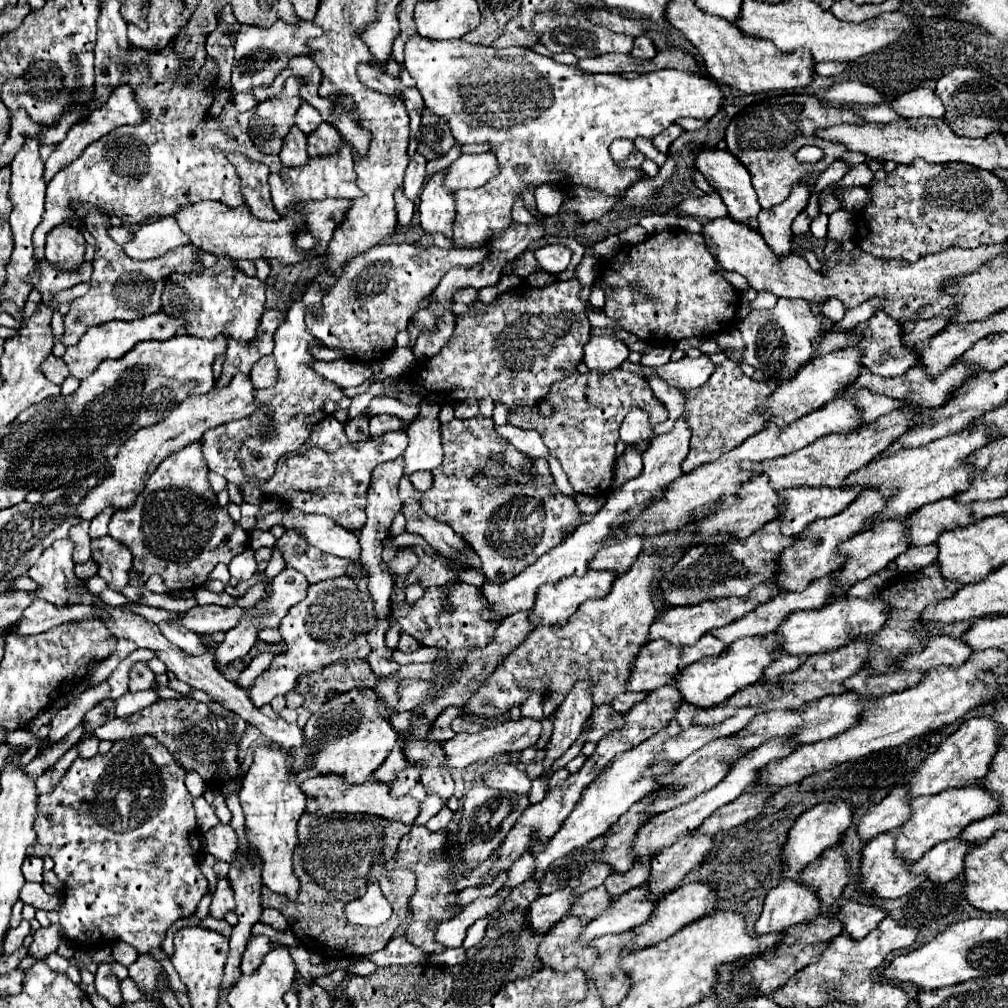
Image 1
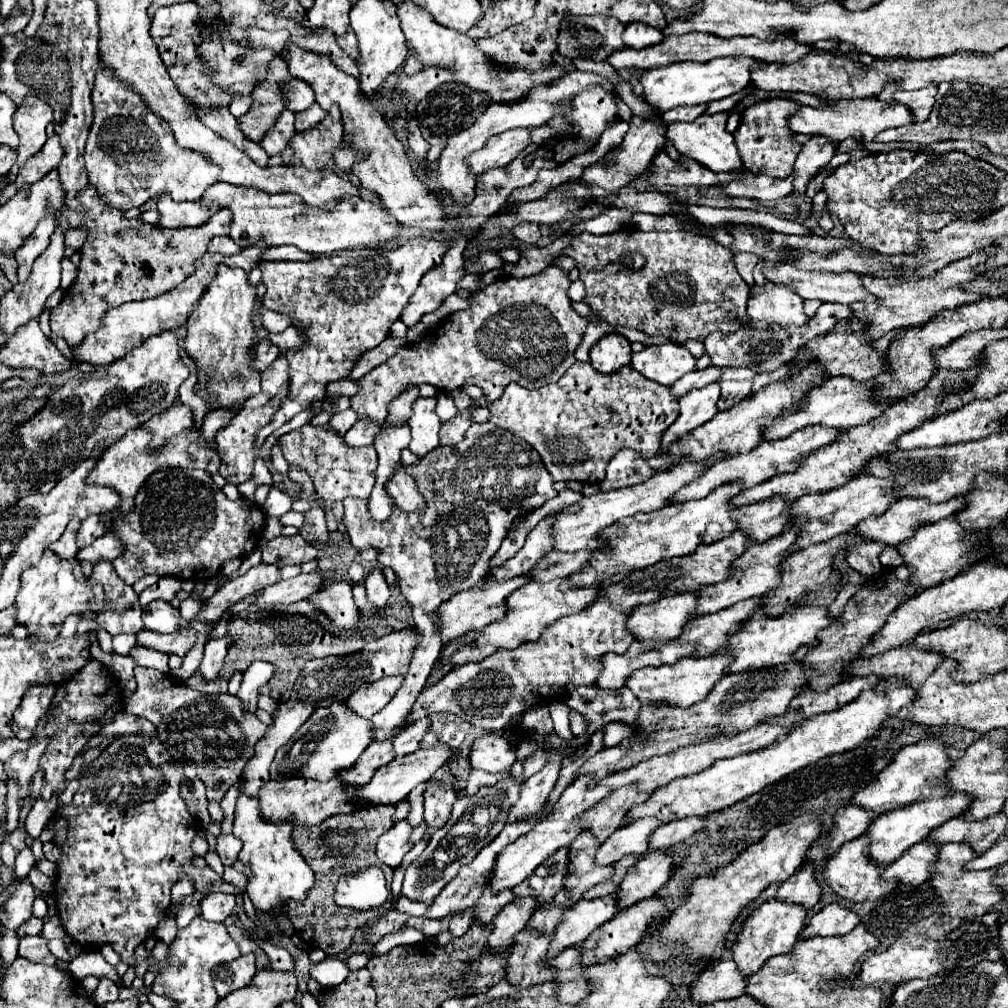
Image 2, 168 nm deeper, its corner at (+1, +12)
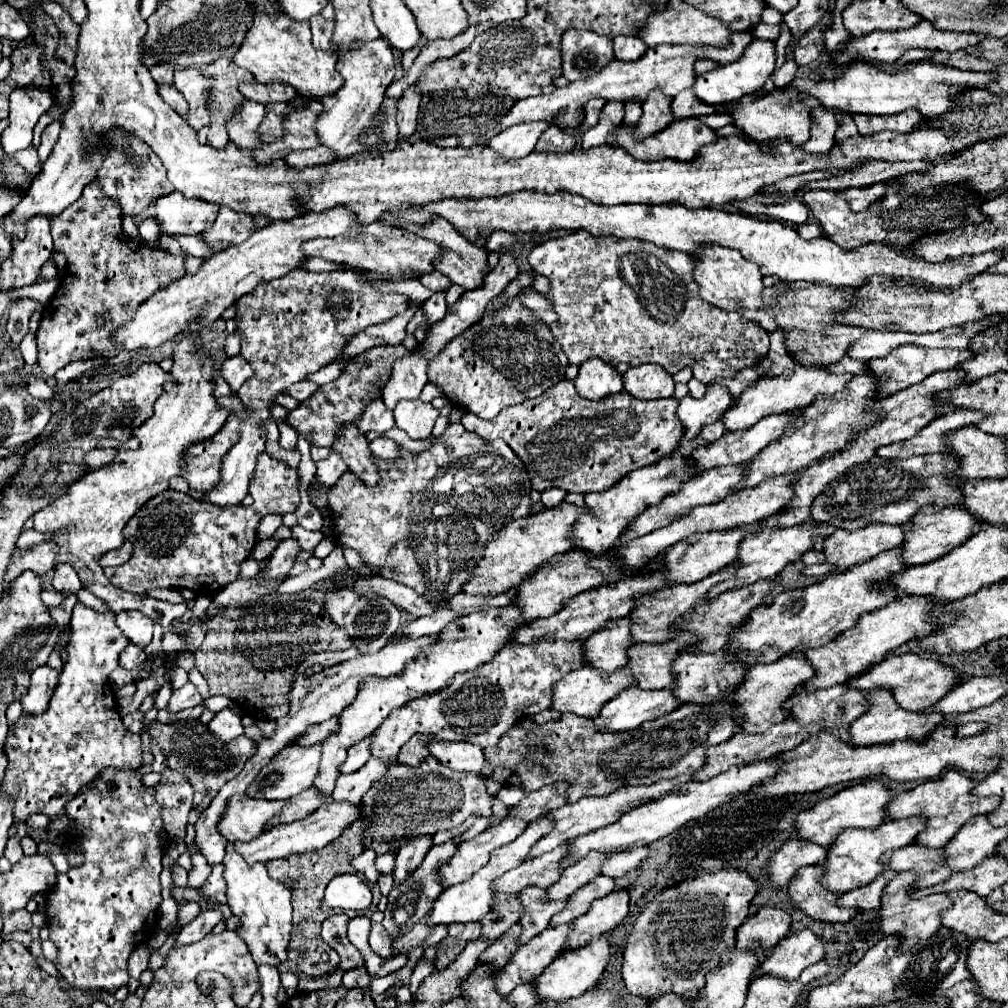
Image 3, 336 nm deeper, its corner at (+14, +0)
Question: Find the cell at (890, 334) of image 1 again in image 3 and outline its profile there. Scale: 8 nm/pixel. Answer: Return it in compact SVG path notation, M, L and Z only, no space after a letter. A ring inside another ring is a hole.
M795 361L795 367L789 371L783 371L781 375L773 377L761 377L755 387L747 387L741 393L741 401L725 411L725 429L727 431L737 431L737 429L749 429L753 427L759 419L767 415L779 415L779 413L789 413L799 407L811 405L819 395L835 395L837 391L845 389L845 383L851 379L851 373L831 373L829 365L803 365Z

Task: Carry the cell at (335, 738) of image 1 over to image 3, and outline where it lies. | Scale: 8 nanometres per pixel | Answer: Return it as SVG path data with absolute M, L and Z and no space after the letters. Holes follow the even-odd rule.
M293 743L285 747L285 751L279 751L273 757L273 763L269 763L269 767L265 767L261 775L257 775L257 779L249 785L247 795L253 795L253 799L291 799L293 795L299 795L301 791L313 785L319 761L321 761L321 743L311 747L301 747Z

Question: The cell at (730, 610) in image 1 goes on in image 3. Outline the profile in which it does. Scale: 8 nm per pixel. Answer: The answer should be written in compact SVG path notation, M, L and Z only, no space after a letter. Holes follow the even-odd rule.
M617 619L607 623L601 631L585 639L585 655L591 667L613 673L629 663L629 647L635 645L631 639L631 619Z

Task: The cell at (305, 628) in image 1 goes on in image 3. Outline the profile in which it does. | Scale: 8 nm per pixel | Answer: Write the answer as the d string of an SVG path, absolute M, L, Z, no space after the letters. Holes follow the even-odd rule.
M221 709L219 713L215 713L215 717L209 721L209 729L215 731L225 741L233 741L235 737L243 735L241 717L231 709Z

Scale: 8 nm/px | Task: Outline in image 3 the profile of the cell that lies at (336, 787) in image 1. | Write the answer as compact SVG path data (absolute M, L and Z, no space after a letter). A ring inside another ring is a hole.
M233 795L229 799L229 811L221 819L221 831L233 843L247 843L263 833L263 827L277 817L287 801L251 799L249 795Z

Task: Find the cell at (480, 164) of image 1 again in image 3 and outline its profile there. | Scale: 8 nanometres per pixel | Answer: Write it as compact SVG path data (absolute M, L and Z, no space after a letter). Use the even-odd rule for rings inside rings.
M519 123L495 135L489 147L503 159L519 159L533 151L539 135L549 127L549 123Z

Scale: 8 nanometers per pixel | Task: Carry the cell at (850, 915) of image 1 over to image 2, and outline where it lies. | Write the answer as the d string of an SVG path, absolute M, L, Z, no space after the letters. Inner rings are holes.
M840 903L826 905L822 911L812 915L810 923L802 929L800 937L814 937L814 935L846 935L858 925L858 915L846 909Z

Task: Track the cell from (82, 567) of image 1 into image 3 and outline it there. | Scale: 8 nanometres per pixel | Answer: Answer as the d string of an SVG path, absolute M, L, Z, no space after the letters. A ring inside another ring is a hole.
M125 541L123 547L119 547L119 549L115 549L115 551L109 551L109 553L105 553L103 557L99 557L99 565L101 565L101 567L121 565L121 563L125 563L125 561L131 557L131 553L133 553L133 547L131 547L129 541Z

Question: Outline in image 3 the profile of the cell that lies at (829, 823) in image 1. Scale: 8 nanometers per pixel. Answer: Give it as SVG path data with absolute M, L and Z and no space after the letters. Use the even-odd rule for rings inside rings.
M721 869L715 873L705 873L687 879L671 889L659 893L645 911L637 917L633 931L627 939L623 951L623 981L629 993L641 997L661 997L665 993L693 995L705 987L705 975L715 969L721 961L721 953L735 947L735 931L747 919L749 905L759 891L759 883L751 877L747 869Z

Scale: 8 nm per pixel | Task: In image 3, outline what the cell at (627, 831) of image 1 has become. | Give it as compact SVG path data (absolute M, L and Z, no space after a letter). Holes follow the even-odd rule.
M527 887L519 893L523 905L525 905L525 915L521 917L523 923L523 933L521 933L521 943L525 945L531 937L539 935L545 927L549 927L549 921L555 913L563 911L567 905L567 899L561 901L551 901L547 897L547 889L541 887Z

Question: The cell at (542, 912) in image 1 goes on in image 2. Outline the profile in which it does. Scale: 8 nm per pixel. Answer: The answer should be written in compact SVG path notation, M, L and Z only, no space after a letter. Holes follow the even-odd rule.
M524 897L518 899L516 903L508 903L496 917L494 917L494 927L488 939L488 947L494 953L502 953L512 945L512 937L524 929L528 919L532 917L536 905L534 899Z

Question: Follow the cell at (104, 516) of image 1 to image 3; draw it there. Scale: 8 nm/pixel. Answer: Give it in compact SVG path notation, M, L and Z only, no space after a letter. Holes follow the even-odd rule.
M57 563L55 567L55 577L53 577L53 587L61 593L77 593L83 585L77 577L77 571L73 569L71 563Z

